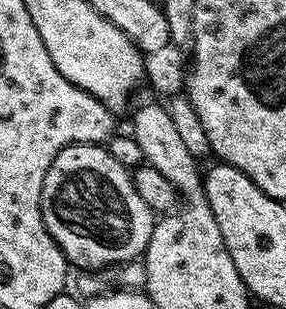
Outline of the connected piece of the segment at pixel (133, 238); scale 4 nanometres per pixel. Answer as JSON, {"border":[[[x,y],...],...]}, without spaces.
{"border":[[[101,144],[68,146],[55,156],[43,180],[41,211],[47,232],[51,232],[55,244],[59,244],[70,267],[81,272],[96,272],[107,266],[119,266],[123,262],[140,259],[151,240],[155,221],[153,211],[143,204],[143,196],[135,192],[132,173]]]}

